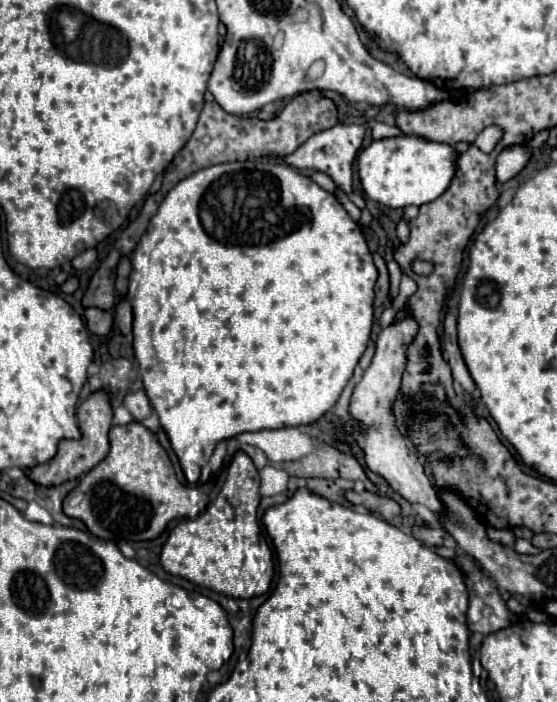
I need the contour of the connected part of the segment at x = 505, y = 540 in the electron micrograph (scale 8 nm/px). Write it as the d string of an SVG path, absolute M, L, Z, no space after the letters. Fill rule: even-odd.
M488 527L488 535L490 535L490 539L494 539L502 545L514 545L514 535L512 535L510 529L492 529L492 527Z

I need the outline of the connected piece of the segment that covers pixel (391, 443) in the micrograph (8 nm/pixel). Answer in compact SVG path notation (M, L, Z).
M412 317L402 319L398 323L392 323L390 327L380 331L380 335L376 339L376 353L372 357L372 363L364 371L360 383L352 391L350 415L362 427L360 433L366 439L364 459L366 459L368 469L378 473L380 477L384 477L386 483L396 493L400 493L406 501L422 503L430 511L440 513L442 511L442 503L438 499L438 491L432 485L432 481L428 479L428 475L424 471L424 465L420 463L416 451L412 449L412 445L398 431L396 415L392 411L396 395L398 395L398 389L400 389L402 371L406 367L406 343L410 343L410 339L414 339L416 333L418 333L418 323Z

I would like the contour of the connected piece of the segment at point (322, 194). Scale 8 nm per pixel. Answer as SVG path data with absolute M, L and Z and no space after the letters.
M248 159L212 165L192 173L168 191L166 199L158 207L158 213L150 219L146 235L140 239L132 254L127 298L133 311L132 348L135 363L142 373L144 391L150 399L150 405L160 417L160 425L166 431L190 485L200 479L202 467L208 463L216 443L222 439L244 431L316 423L326 411L334 407L368 345L374 319L374 283L378 277L372 254L357 223L350 219L340 201L332 193L326 193L322 187L318 187L310 177L297 171L300 170L276 159Z

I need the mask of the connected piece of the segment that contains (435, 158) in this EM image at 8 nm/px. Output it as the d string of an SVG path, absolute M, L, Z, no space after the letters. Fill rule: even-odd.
M400 135L390 139L372 141L358 155L358 177L364 193L386 207L402 209L406 205L424 205L450 185L450 175L454 175L454 155L458 155L450 145L430 143L426 139Z

